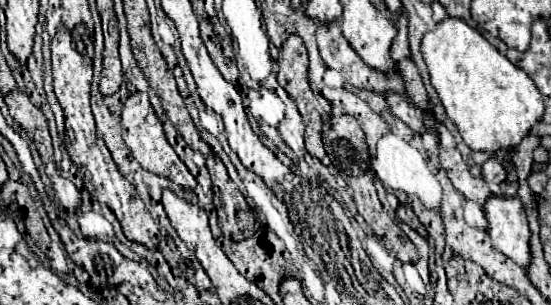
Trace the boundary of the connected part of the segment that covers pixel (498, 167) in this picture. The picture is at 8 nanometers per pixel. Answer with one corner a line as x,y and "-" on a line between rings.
488,159
484,165
482,165
482,173
484,173
484,179
486,181
494,181
494,183
502,183
506,181
506,171
502,167
502,163
498,159

